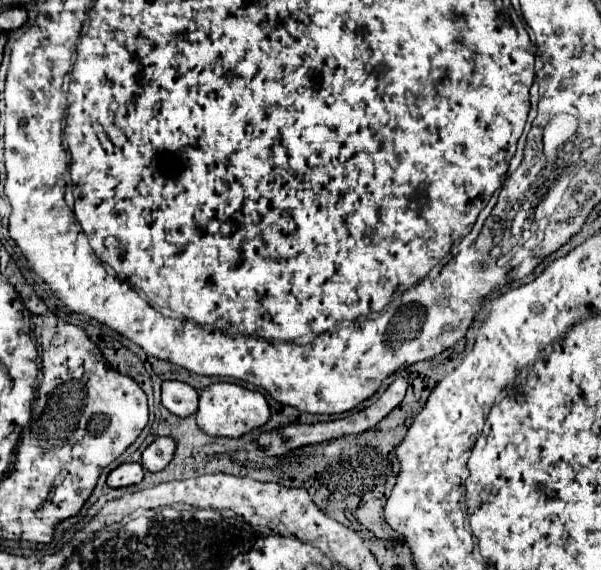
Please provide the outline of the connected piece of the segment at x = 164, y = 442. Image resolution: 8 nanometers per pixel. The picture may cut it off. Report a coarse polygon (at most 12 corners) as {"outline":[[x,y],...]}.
{"outline":[[157,438],[143,452],[143,468],[163,470],[175,452],[169,438]]}

